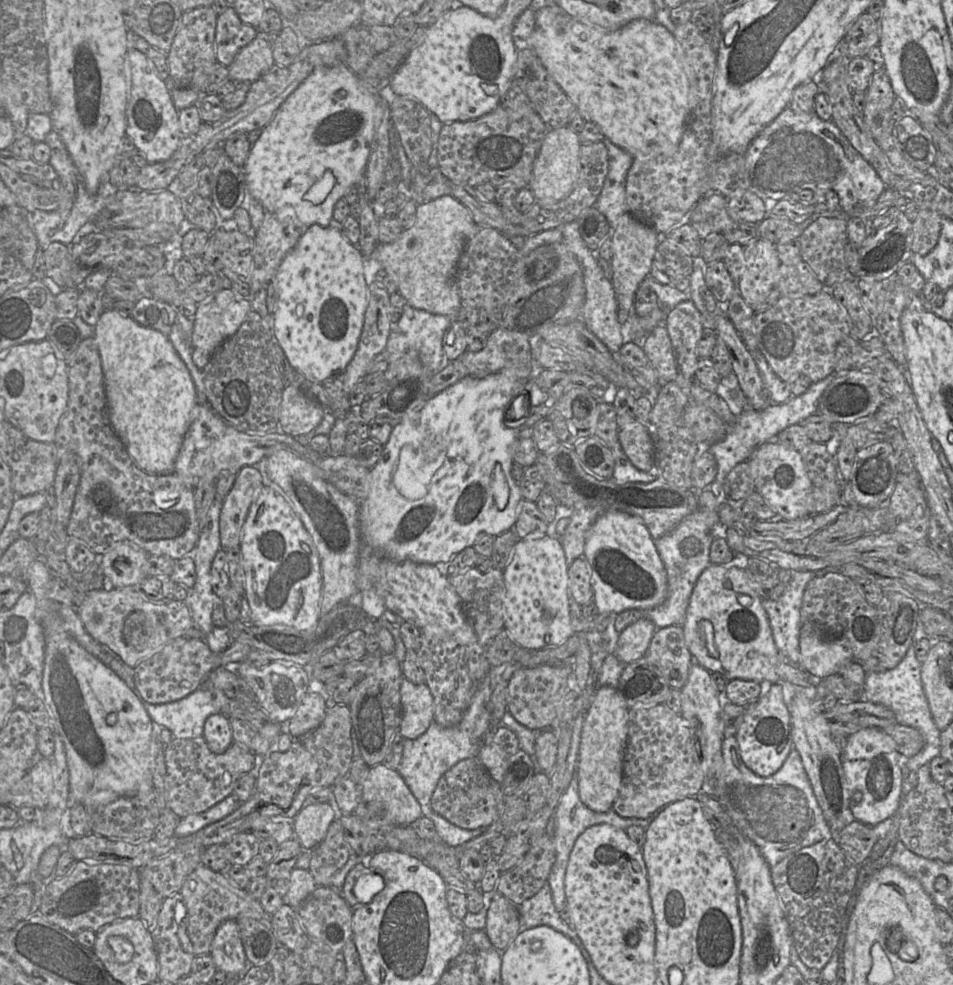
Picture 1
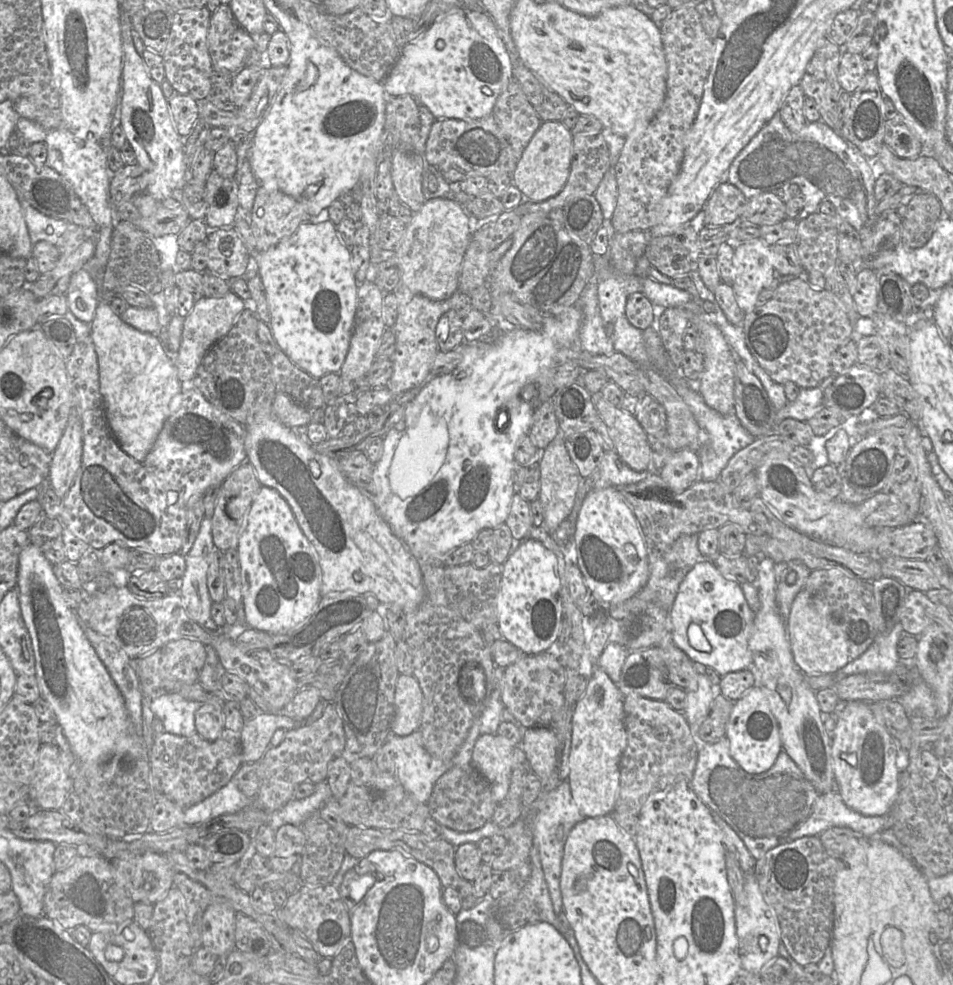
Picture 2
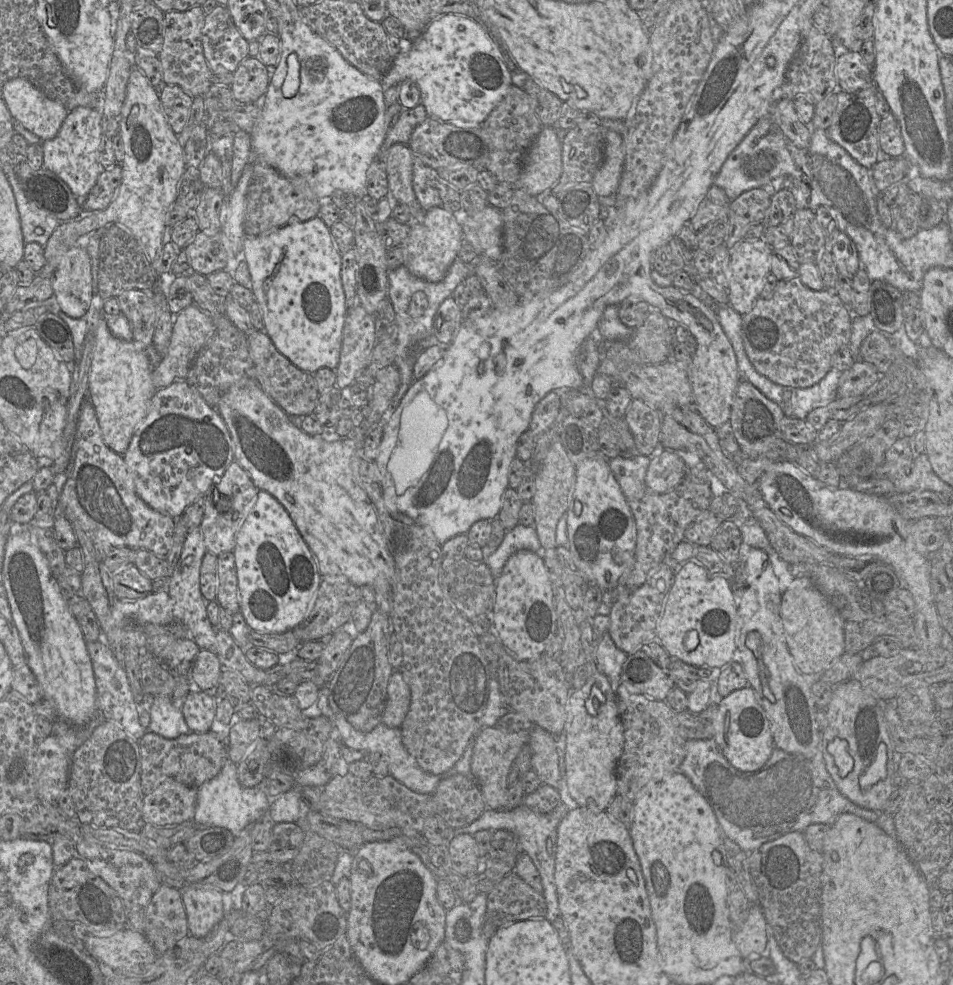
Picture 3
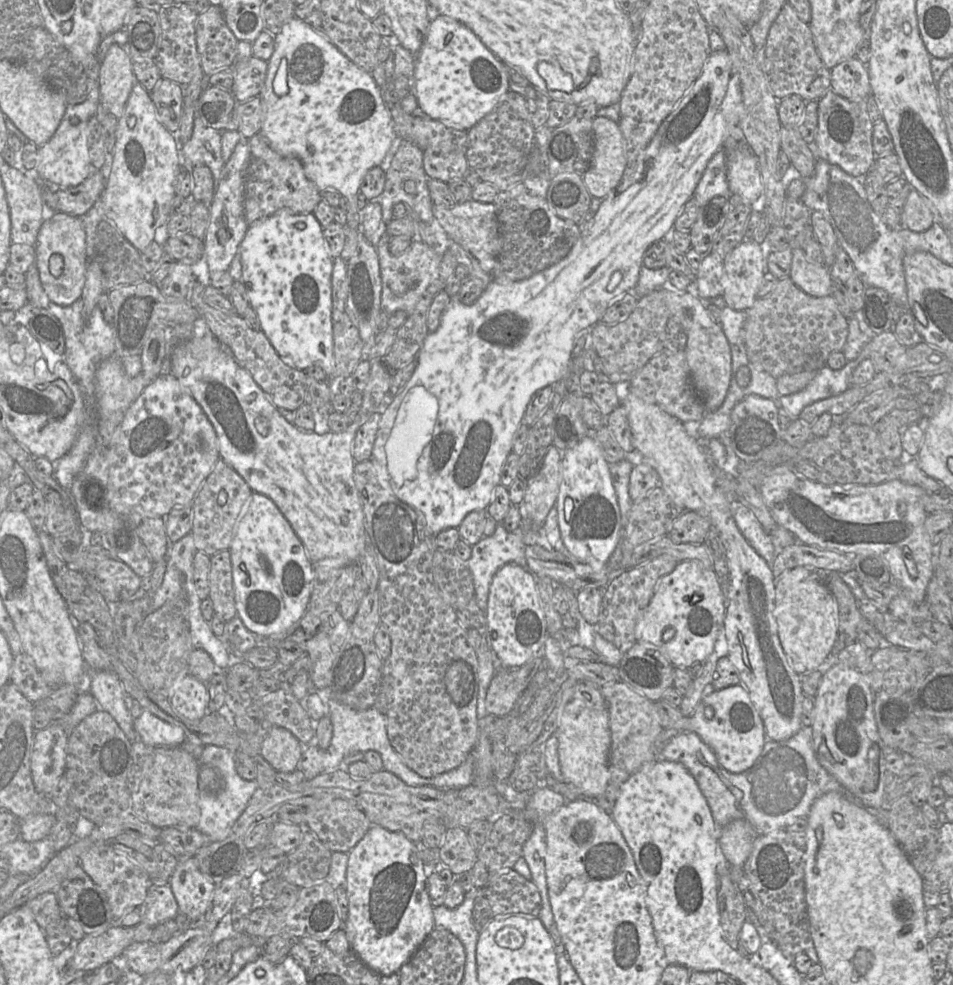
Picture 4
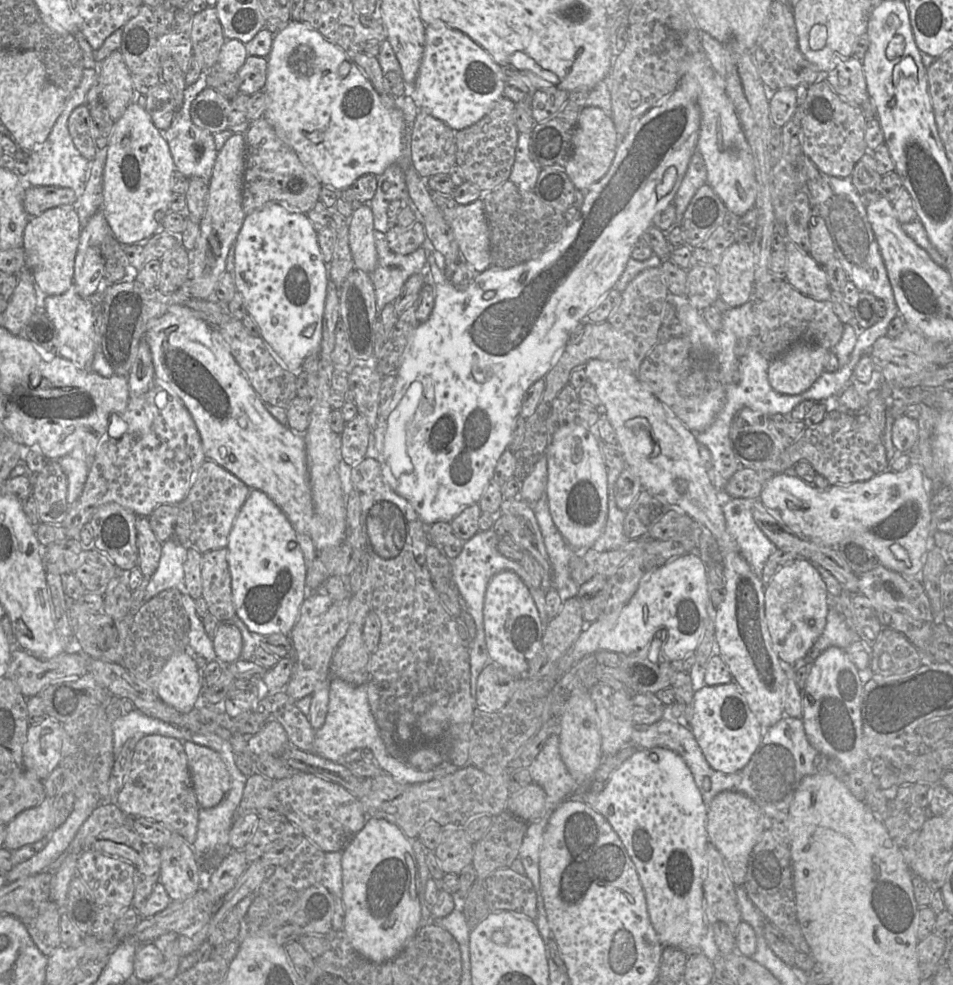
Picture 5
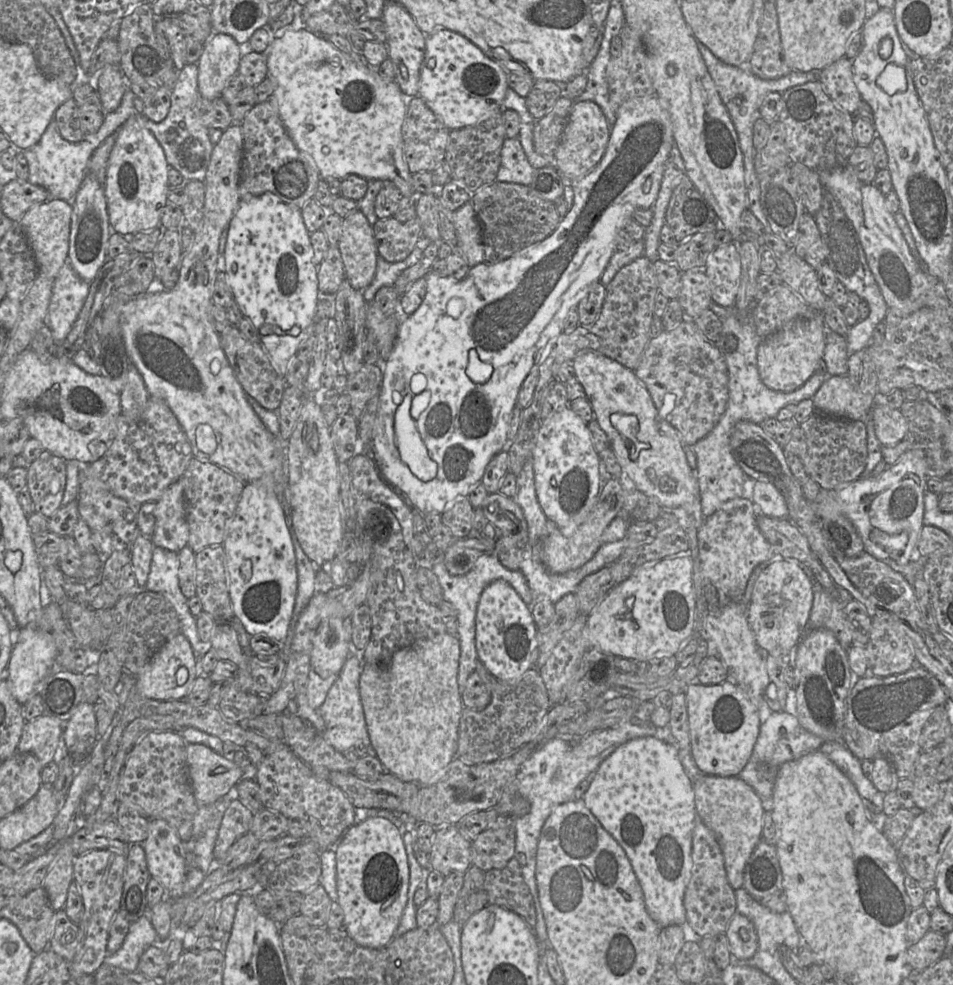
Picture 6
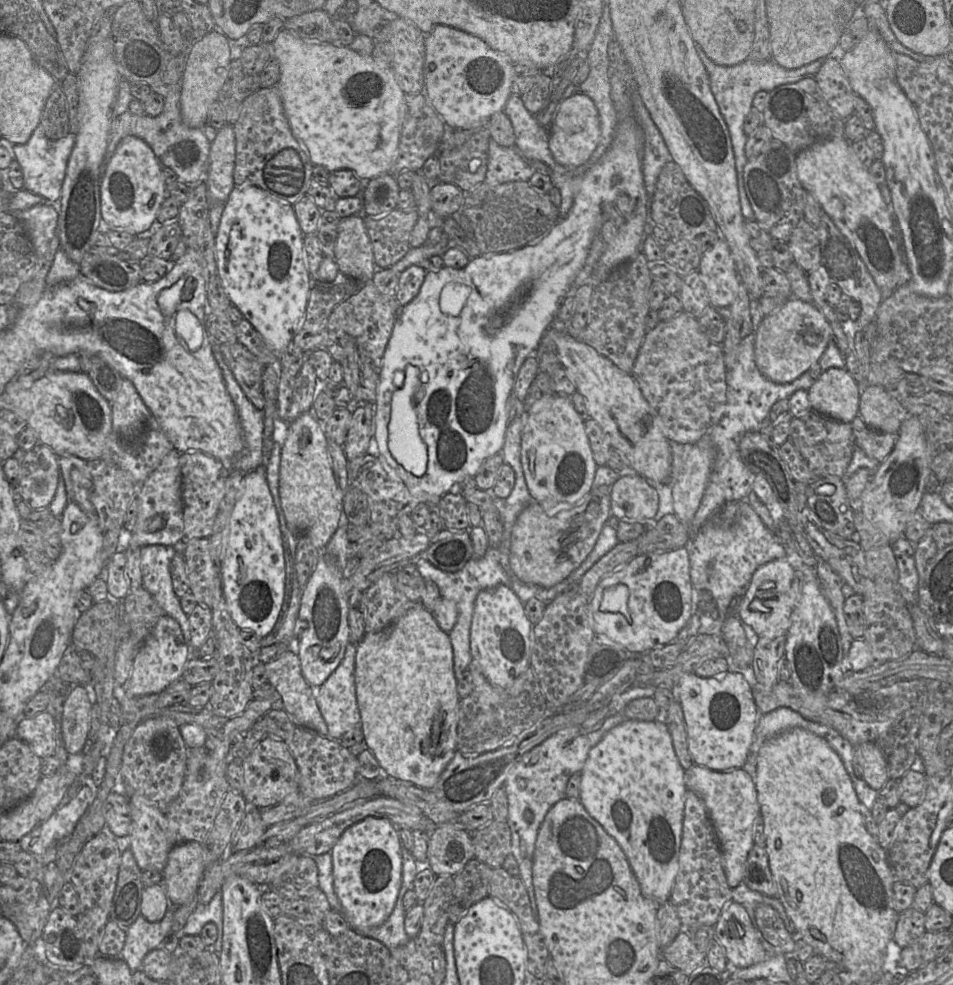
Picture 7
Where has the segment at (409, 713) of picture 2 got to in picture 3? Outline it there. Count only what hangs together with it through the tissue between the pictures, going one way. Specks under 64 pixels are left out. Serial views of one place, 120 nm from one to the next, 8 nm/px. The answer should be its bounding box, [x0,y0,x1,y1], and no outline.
[382,671,411,728]

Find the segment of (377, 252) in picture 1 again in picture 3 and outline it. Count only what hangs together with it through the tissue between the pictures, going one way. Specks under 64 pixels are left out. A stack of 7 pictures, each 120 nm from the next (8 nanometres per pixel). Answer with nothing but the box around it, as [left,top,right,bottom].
[402,206,463,282]

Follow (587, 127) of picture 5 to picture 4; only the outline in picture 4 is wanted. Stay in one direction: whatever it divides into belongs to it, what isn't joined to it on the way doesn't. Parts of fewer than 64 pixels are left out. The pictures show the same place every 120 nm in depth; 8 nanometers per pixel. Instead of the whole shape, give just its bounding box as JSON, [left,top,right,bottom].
[583,116,626,199]

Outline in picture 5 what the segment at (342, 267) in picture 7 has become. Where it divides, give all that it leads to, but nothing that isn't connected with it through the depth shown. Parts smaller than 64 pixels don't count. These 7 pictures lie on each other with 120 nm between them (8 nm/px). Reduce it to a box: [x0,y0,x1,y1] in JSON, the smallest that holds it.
[348,204,377,274]

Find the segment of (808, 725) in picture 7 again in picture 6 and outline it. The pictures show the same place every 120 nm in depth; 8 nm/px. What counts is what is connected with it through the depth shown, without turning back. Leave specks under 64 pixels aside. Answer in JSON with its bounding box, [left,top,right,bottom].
[738,711,823,811]

